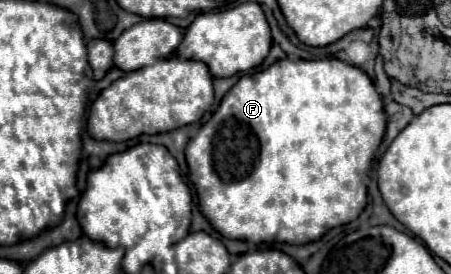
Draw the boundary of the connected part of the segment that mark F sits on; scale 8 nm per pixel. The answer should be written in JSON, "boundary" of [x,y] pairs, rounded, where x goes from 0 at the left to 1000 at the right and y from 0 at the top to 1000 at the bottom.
{"boundary":[[[623,215],[565,274],[539,274],[503,332],[468,434],[419,515],[410,573],[446,770],[494,865],[672,894],[796,792],[814,741],[805,639],[818,624],[849,493],[849,361],[809,259],[752,215]]]}

